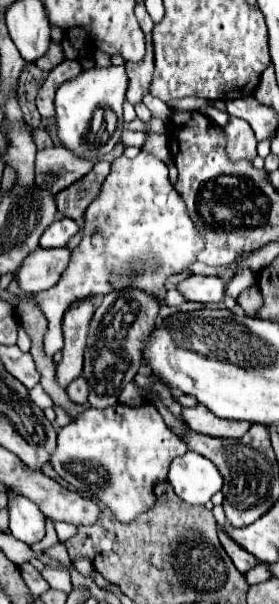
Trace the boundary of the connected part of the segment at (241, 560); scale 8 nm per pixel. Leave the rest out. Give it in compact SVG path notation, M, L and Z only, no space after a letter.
M219 530L219 540L221 540L225 552L229 554L229 558L233 560L235 568L237 568L241 574L247 574L253 566L257 566L257 558L253 558L253 556L247 554L245 550L241 550L241 546L237 546L237 544L235 544L231 538L227 538L227 534L221 532L221 530Z

